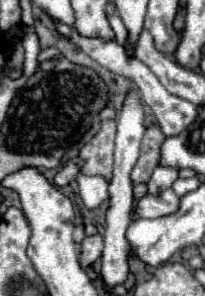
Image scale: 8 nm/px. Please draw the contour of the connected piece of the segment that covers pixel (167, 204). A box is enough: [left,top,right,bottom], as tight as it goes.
[138,189,180,219]

